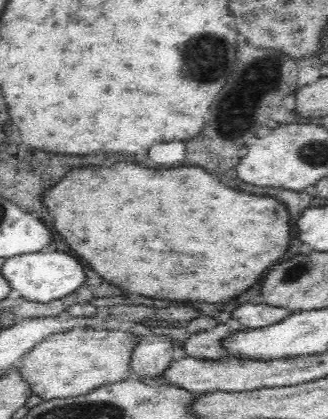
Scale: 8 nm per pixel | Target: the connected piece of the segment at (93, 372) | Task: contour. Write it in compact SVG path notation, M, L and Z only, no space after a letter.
M73 329L47 337L20 358L16 370L28 383L32 395L43 400L86 394L96 387L133 377L130 363L134 337L120 330Z

